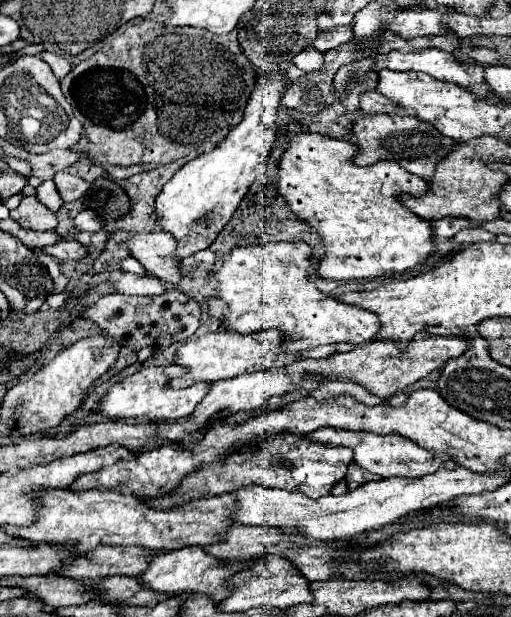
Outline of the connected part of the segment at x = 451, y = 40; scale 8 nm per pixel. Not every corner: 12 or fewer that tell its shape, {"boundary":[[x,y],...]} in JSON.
{"boundary":[[430,36],[432,46],[446,52],[454,52],[458,38],[452,36]]}

